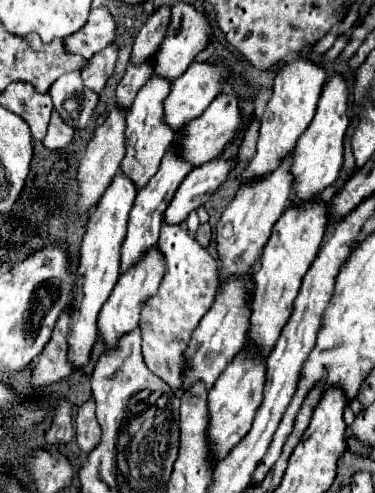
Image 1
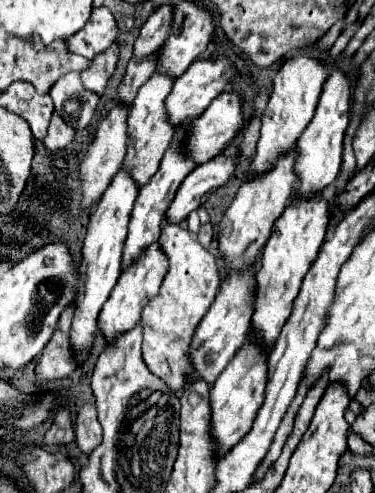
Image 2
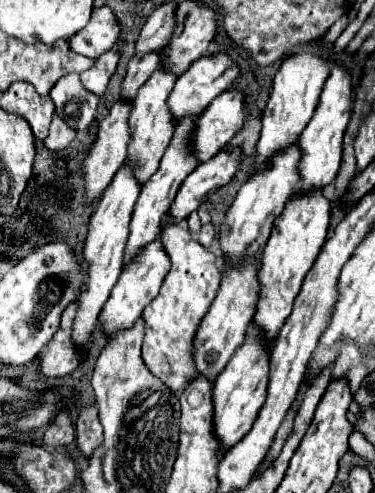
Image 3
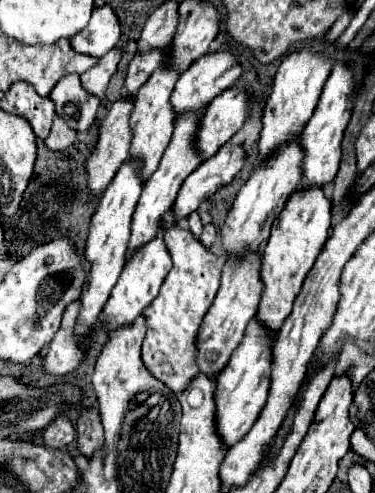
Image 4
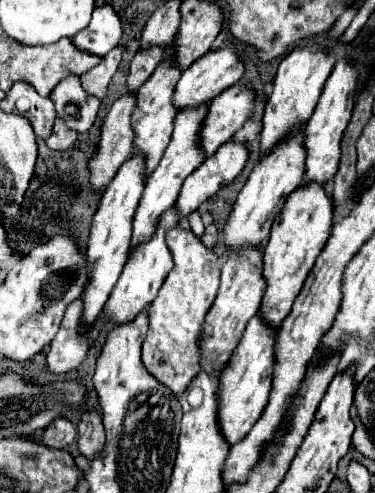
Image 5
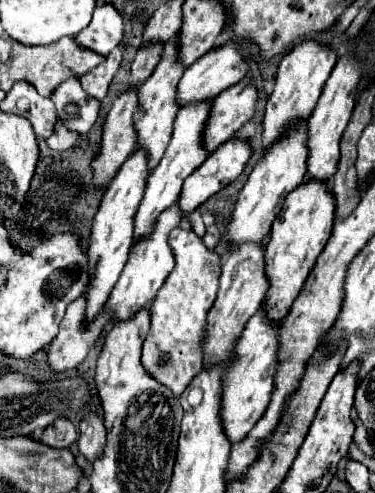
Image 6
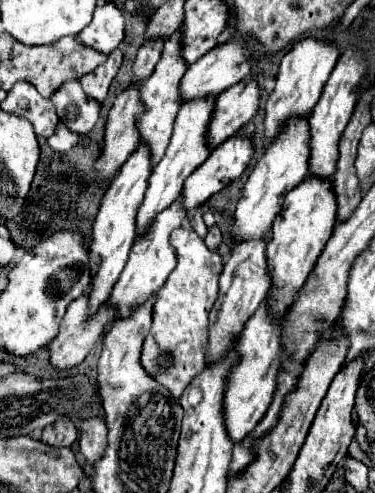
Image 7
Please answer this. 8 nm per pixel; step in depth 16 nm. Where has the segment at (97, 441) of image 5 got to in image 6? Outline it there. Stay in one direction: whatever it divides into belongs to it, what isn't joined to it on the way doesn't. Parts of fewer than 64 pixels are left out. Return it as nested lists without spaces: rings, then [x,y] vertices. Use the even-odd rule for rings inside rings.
[[[88,416],[80,424],[80,438],[78,448],[84,454],[84,458],[92,464],[106,446],[106,426],[100,416]]]

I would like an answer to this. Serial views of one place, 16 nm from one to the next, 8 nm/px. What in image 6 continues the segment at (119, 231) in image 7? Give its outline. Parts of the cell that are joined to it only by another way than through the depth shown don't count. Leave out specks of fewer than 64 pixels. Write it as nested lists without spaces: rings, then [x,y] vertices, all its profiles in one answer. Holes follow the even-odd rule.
[[[138,148],[128,160],[126,164],[118,170],[118,174],[112,178],[112,182],[108,184],[108,190],[102,196],[98,214],[94,216],[92,222],[92,234],[90,234],[90,242],[88,242],[88,256],[92,262],[96,262],[96,272],[92,272],[92,280],[90,280],[90,288],[86,292],[86,300],[88,300],[88,318],[94,316],[96,312],[100,312],[100,308],[106,304],[126,260],[128,260],[128,252],[132,248],[134,242],[134,218],[138,212],[138,206],[142,202],[146,184],[148,184],[148,152],[144,148]]]

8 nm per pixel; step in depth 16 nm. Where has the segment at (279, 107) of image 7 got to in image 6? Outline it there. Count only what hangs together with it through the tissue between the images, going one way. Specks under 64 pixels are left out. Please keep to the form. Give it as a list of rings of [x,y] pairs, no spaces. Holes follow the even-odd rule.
[[[304,40],[296,44],[280,62],[276,74],[274,92],[268,98],[264,114],[264,148],[276,142],[276,138],[290,126],[294,120],[308,118],[322,94],[322,88],[336,64],[336,50],[330,44],[320,44],[316,40]]]

